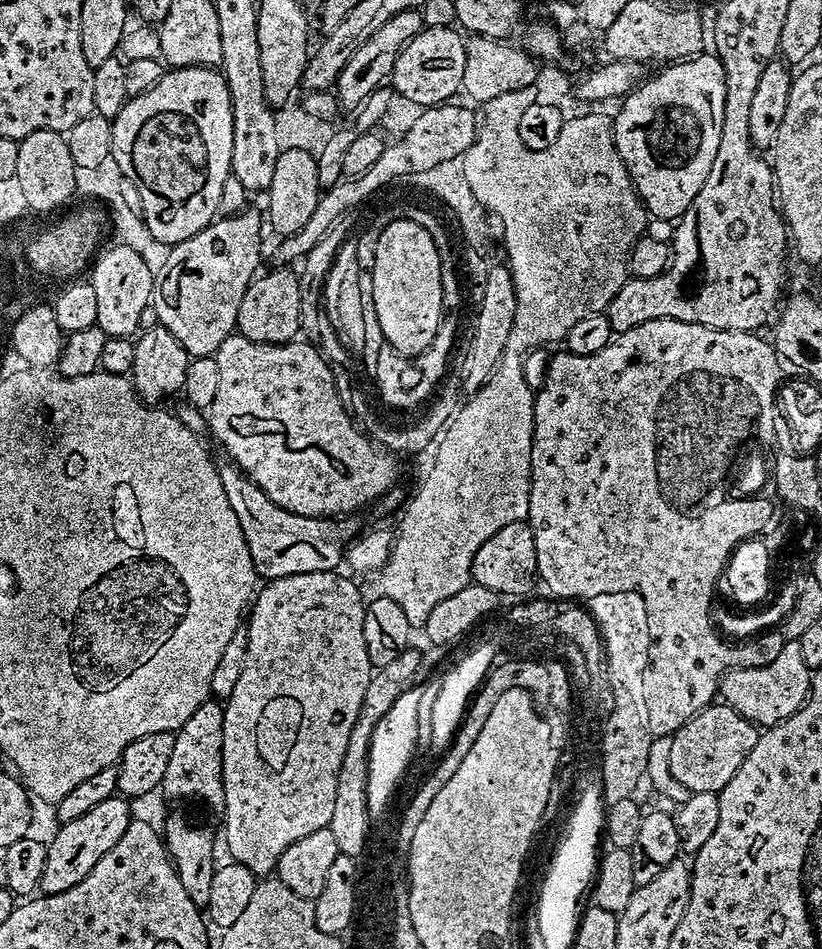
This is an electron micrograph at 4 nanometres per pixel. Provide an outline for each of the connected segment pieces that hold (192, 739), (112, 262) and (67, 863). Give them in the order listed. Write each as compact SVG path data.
M215 699L204 700L175 729L174 751L170 753L170 766L166 766L163 787L169 788L176 796L197 796L208 804L216 806L224 803L224 779L222 778L222 754L220 753L220 735L224 721L223 707Z
M118 240L112 244L105 243L93 257L90 279L94 282L94 294L97 295L96 324L108 336L133 335L142 312L149 305L152 295L152 266L134 248L133 243Z
M114 794L78 818L60 824L52 840L47 841L46 866L42 866L39 891L44 894L65 892L70 886L82 882L82 878L94 868L102 854L106 854L106 850L110 850L110 846L114 846L114 842L118 842L118 838L122 838L126 832L126 826L134 818L134 812L128 809L128 804L125 797Z

